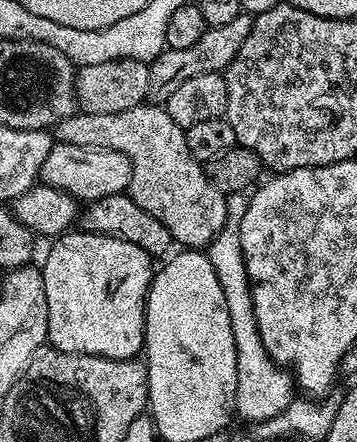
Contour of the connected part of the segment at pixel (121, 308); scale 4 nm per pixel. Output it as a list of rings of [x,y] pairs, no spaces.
[[[71,230],[64,236],[59,236],[46,252],[46,261],[40,264],[44,278],[44,294],[48,298],[48,334],[46,335],[49,347],[58,348],[61,352],[72,354],[88,354],[89,356],[103,356],[113,360],[133,360],[143,351],[146,342],[146,296],[150,293],[152,279],[152,258],[140,246],[132,242],[124,242],[120,238],[102,236],[99,232],[84,232]]]

